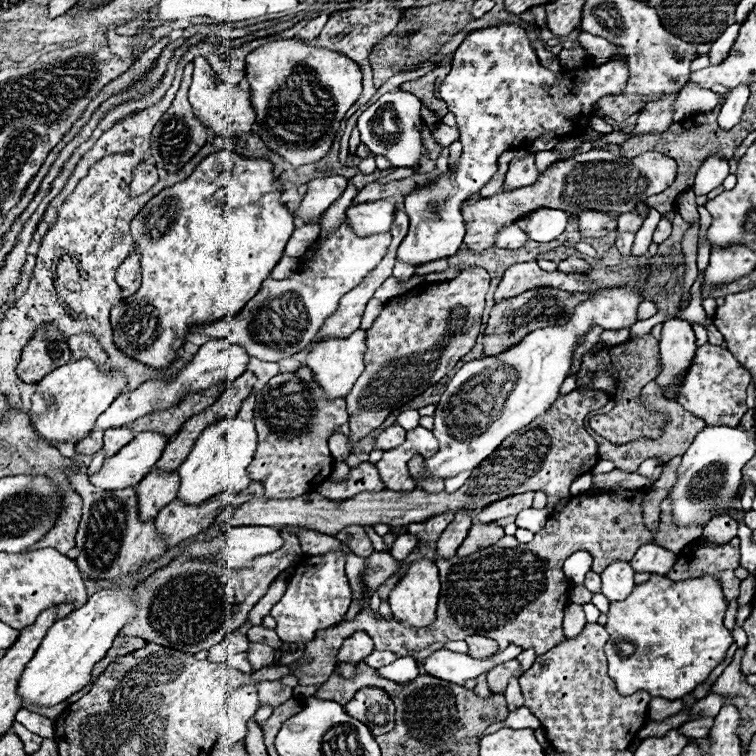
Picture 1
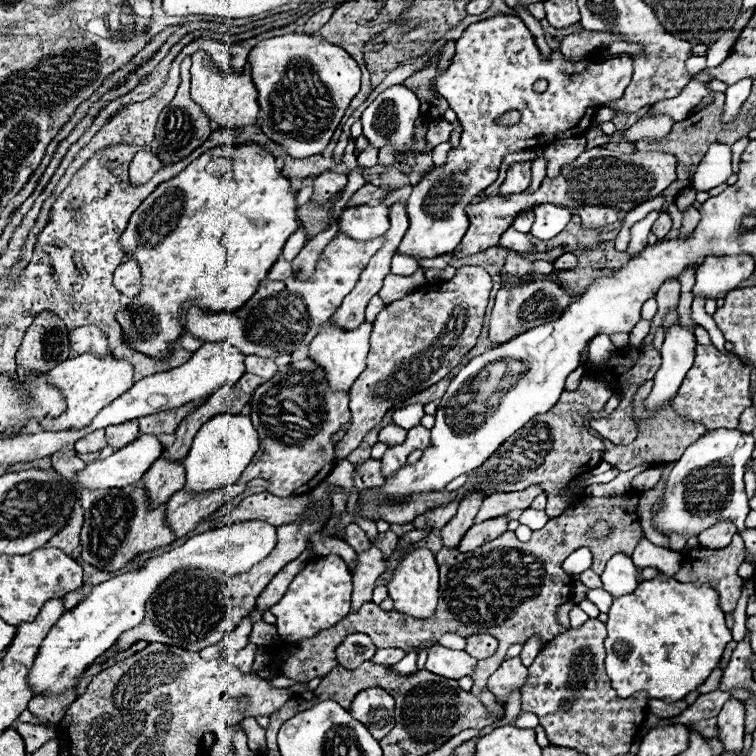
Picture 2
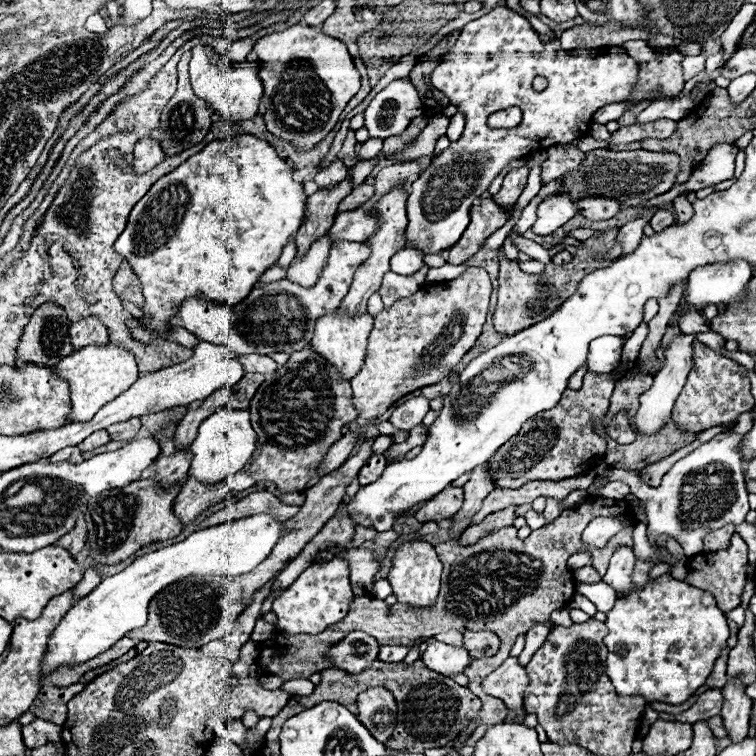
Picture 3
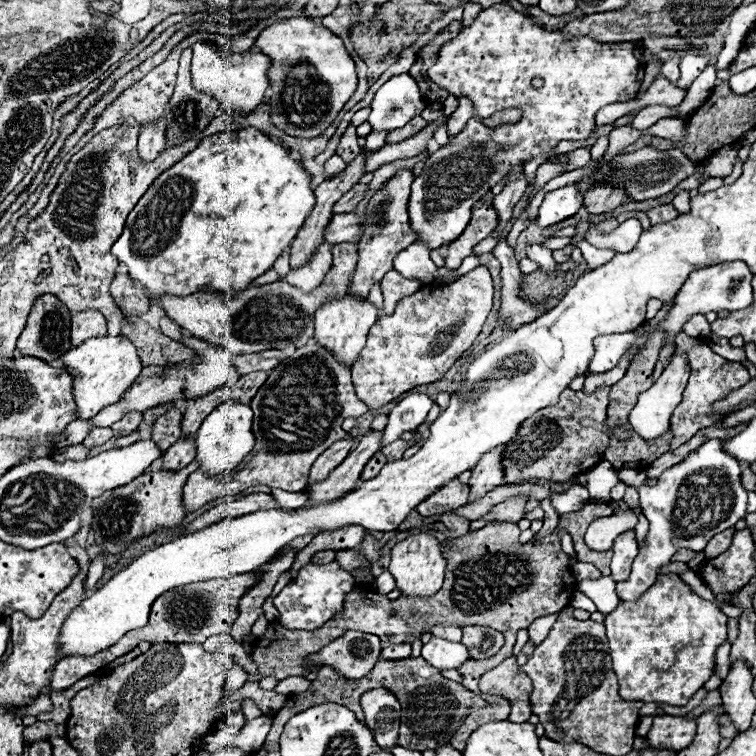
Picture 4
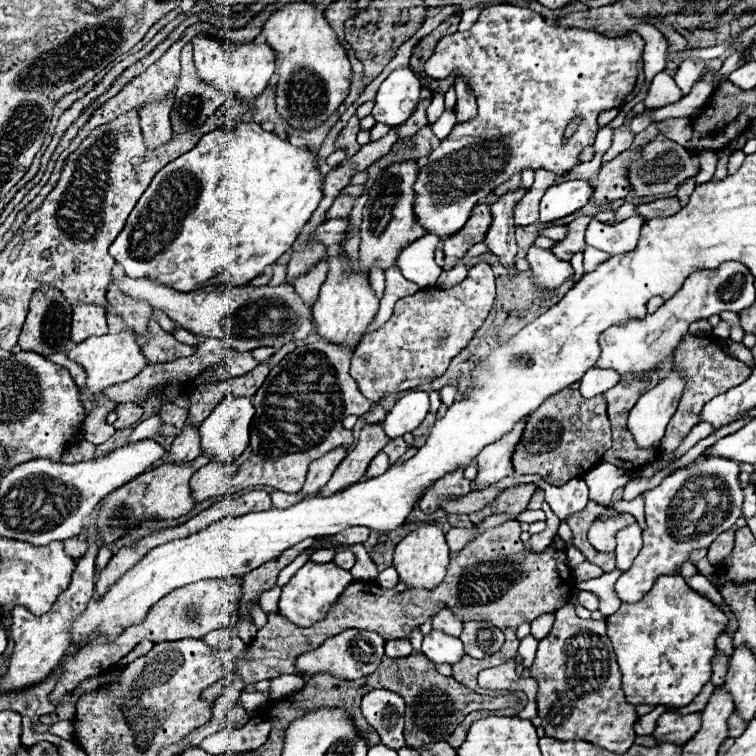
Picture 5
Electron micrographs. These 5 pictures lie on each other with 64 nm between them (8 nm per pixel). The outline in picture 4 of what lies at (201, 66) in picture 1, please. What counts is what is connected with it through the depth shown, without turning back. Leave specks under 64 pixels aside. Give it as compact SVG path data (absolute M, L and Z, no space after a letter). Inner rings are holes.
M206 42L194 44L192 50L194 50L194 56L192 56L190 72L192 72L192 84L196 90L210 94L216 102L220 102L224 110L232 110L240 114L250 114L256 110L256 106L262 102L262 96L268 88L268 76L266 76L270 68L268 56L260 52L258 54L252 54L252 52L230 54Z

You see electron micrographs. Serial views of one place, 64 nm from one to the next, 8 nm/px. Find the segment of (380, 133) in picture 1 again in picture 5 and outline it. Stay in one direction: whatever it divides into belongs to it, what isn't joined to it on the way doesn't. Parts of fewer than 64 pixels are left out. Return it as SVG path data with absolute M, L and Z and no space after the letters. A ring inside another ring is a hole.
M410 68L394 70L380 84L374 102L372 116L376 124L400 126L414 114L420 102L420 82Z

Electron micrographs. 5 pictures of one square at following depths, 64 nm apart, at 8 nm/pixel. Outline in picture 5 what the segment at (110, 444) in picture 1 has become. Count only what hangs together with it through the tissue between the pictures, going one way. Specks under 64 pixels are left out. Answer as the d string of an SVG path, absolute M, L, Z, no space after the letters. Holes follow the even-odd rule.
M128 402L128 404L118 404L118 420L112 424L116 430L122 430L122 428L130 428L134 424L138 424L142 416L142 408Z

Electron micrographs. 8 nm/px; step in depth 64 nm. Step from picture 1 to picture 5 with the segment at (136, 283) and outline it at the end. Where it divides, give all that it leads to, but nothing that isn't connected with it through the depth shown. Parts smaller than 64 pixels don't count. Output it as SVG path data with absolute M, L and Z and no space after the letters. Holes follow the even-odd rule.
M112 284L108 288L108 304L110 308L116 310L116 314L122 316L122 320L126 322L126 326L138 334L146 334L146 326L148 326L148 318L152 314L152 306L146 300L134 300L130 296L126 296L118 284Z

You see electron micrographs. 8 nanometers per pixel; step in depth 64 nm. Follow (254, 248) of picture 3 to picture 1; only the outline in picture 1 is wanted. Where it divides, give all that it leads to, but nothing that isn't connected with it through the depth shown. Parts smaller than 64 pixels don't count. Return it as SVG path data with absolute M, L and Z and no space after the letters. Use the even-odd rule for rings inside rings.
M222 150L216 154L210 154L208 158L202 160L202 164L180 184L162 190L158 196L154 196L146 208L142 208L142 212L132 220L130 228L132 228L132 236L136 242L136 248L142 250L142 284L138 288L138 292L134 292L132 296L124 298L122 302L118 302L112 310L110 310L110 324L112 324L112 338L114 338L114 346L124 352L126 356L142 362L148 368L170 368L172 360L176 358L176 352L182 348L186 334L190 334L192 326L200 326L200 324L210 324L210 322L218 322L224 320L226 316L234 316L238 314L248 300L254 298L254 294L260 290L260 284L270 276L272 268L278 264L278 260L284 254L286 242L290 240L292 232L294 232L294 216L286 210L284 204L280 204L280 188L276 178L272 176L272 164L268 160L262 158L240 158L238 154L230 152L230 150Z

